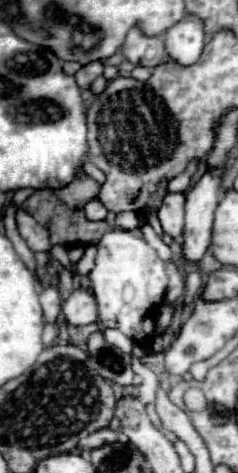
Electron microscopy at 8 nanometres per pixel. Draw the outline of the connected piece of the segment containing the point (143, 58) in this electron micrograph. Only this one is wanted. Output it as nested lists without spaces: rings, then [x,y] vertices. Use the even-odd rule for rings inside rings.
[[[138,27],[130,29],[122,45],[122,53],[128,61],[136,65],[146,65],[146,67],[156,67],[168,61],[168,55],[164,51],[164,37],[162,35],[148,37]]]

